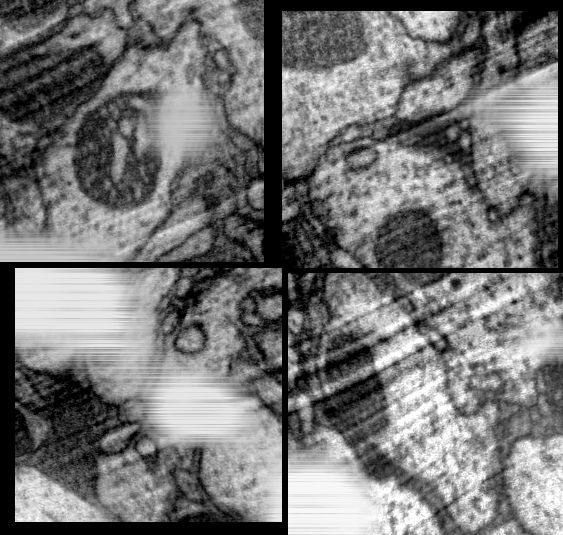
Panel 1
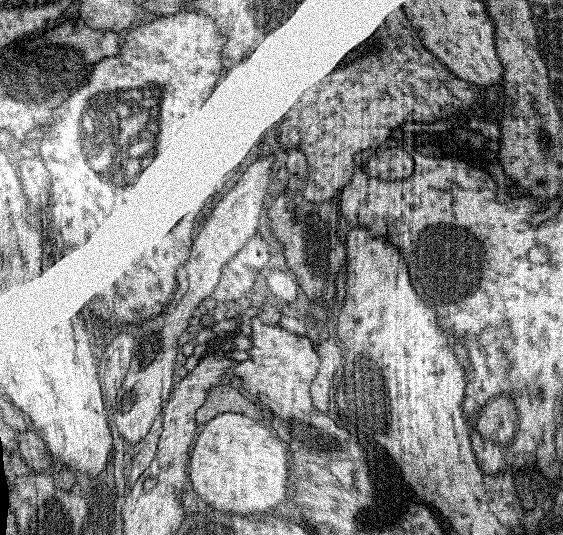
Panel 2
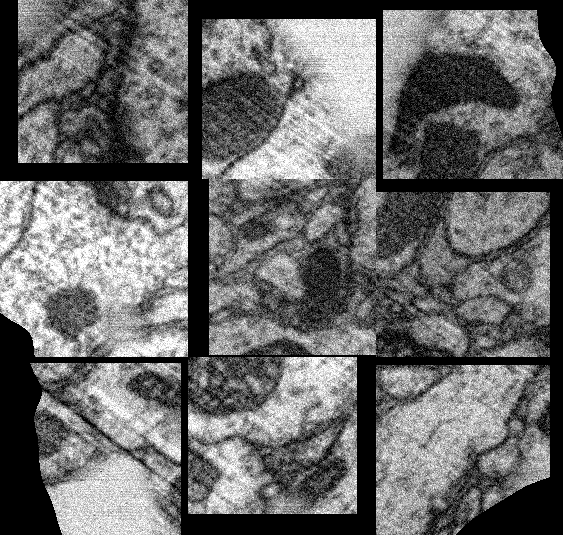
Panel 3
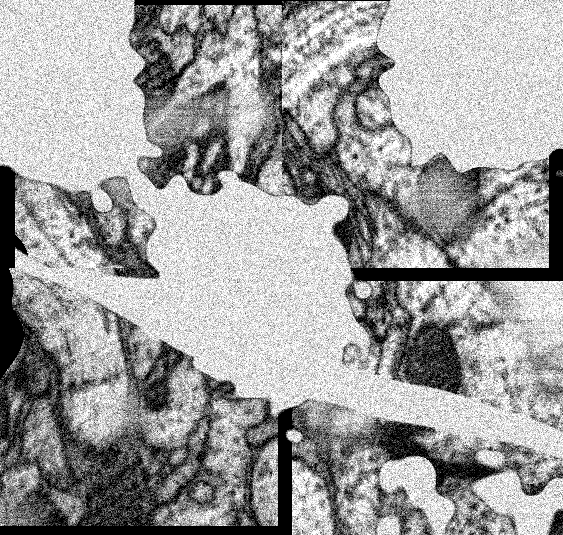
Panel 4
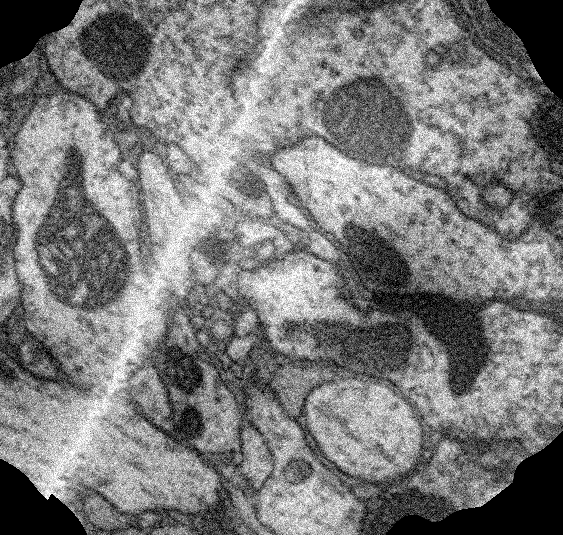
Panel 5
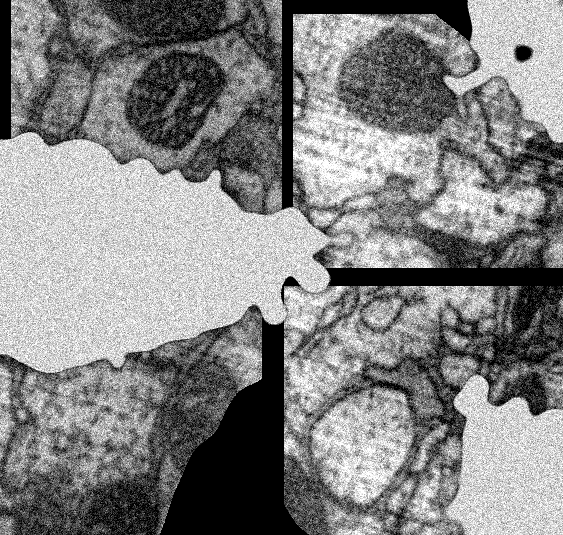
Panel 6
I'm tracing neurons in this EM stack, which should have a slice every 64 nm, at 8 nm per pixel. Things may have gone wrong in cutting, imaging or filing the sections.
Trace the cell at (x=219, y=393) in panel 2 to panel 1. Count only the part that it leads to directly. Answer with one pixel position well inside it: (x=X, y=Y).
(x=249, y=378)

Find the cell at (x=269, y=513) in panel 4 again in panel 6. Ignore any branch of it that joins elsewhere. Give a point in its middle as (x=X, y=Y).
(x=361, y=445)

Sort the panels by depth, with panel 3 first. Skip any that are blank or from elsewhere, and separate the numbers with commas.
3, 5, 2, 4, 1, 6

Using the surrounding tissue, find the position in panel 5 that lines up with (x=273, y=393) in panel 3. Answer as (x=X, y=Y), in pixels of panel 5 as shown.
(x=71, y=304)

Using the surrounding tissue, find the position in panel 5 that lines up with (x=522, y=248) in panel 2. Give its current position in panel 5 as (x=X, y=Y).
(x=413, y=63)

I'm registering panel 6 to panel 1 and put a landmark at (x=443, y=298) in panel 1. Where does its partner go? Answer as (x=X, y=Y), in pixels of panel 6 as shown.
(x=53, y=384)

